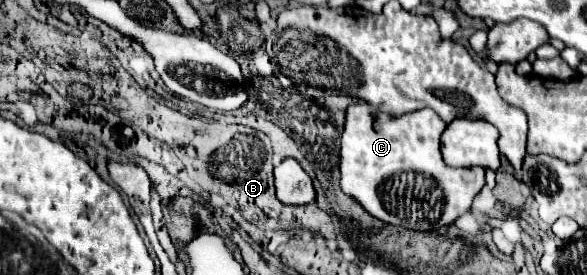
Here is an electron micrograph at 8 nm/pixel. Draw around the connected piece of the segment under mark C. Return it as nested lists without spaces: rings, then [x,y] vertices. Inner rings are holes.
[[[350,105],[346,113],[346,125],[340,143],[340,187],[346,195],[354,197],[370,215],[376,219],[402,225],[414,231],[434,231],[444,225],[454,223],[464,215],[476,193],[484,187],[484,169],[482,167],[448,167],[440,153],[440,133],[444,131],[444,121],[432,109],[418,109],[406,113],[398,119],[384,121],[380,127],[374,127],[374,113],[368,105]]]

